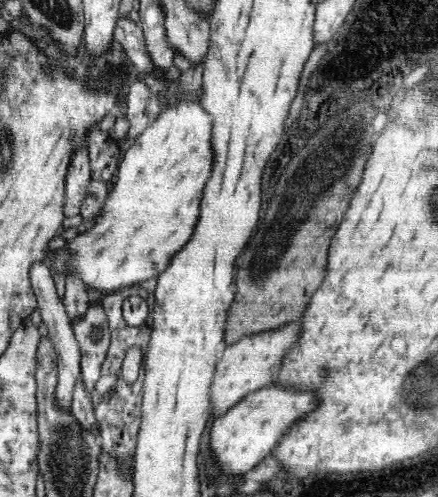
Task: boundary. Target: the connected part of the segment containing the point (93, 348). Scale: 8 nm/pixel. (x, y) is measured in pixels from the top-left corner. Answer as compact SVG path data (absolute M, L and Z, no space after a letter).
M100 301L88 302L86 316L76 320L72 328L81 350L79 380L92 396L111 342L108 319Z

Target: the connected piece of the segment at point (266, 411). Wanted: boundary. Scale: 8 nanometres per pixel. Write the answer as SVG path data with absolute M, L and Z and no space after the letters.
M270 383L264 389L251 393L235 404L228 412L212 422L210 450L221 474L245 475L263 458L271 454L281 436L305 414L317 407L318 397L312 391L286 391Z

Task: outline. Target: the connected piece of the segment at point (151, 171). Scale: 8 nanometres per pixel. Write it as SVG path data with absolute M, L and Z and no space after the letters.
M190 100L179 102L176 106L165 108L157 116L140 136L133 142L127 144L124 148L122 158L119 162L115 175L113 189L109 195L102 200L101 211L95 216L94 224L90 230L78 234L67 244L67 258L71 270L79 276L79 280L84 283L88 292L100 292L102 295L118 292L124 288L130 288L136 284L156 278L161 272L166 270L170 259L191 239L191 234L198 220L199 202L202 196L203 188L213 171L213 148L211 147L212 137L212 117L197 102Z

